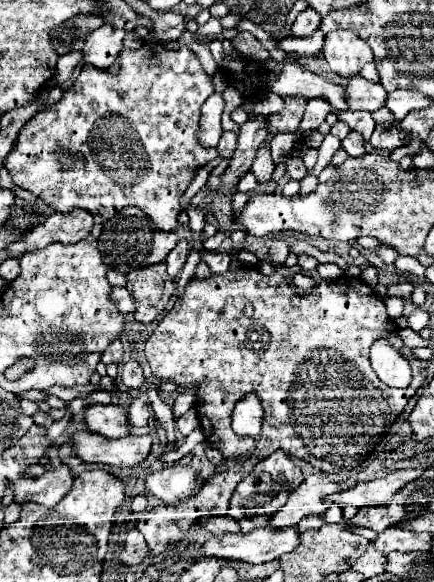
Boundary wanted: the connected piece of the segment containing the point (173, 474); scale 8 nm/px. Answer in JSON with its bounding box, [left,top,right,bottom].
[147,466,199,504]

